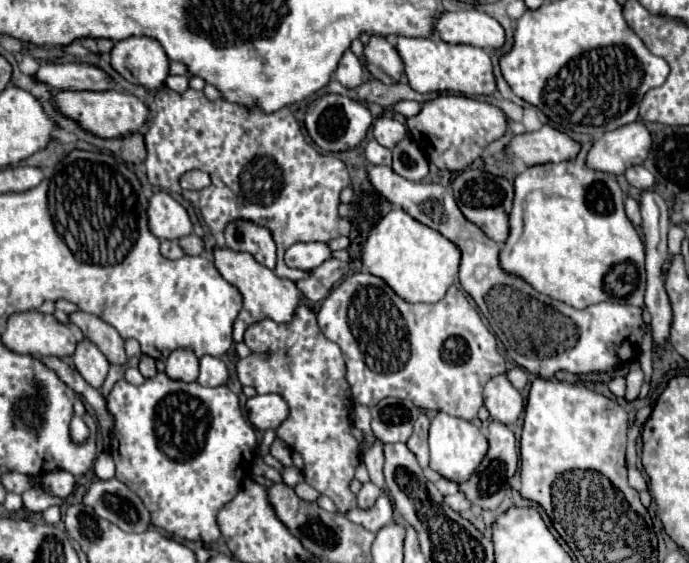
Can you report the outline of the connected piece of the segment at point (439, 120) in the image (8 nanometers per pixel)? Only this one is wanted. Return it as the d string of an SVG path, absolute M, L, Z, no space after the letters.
M440 94L434 100L424 102L416 116L406 118L406 124L410 138L430 158L430 162L434 162L440 170L450 172L462 172L466 166L470 166L476 158L480 158L484 148L500 138L508 128L502 110L488 102L456 94Z

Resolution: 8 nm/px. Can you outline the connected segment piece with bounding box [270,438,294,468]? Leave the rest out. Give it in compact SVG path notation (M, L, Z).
M274 440L274 444L270 446L270 454L274 456L274 458L278 458L286 468L292 468L294 464L292 464L292 456L290 456L290 448L282 442L282 440Z

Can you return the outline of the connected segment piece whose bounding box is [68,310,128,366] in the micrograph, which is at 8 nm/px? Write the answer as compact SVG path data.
M76 310L68 316L70 316L70 322L76 324L86 334L86 338L102 350L102 354L108 358L110 364L124 366L128 362L128 358L124 354L124 340L110 324L106 324L102 318L94 316L90 312L82 312L82 310Z

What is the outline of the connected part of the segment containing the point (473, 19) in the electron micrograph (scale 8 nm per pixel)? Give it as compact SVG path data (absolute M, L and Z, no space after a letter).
M478 10L444 12L436 22L436 32L444 42L470 44L484 50L498 50L506 42L500 22Z

